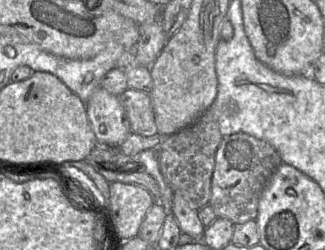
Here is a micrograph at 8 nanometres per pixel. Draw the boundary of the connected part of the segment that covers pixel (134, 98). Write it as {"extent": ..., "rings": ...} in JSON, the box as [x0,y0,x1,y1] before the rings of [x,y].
{"extent":[118,89,158,137],"rings":[[[127,89],[118,96],[118,99],[126,112],[131,133],[143,137],[151,137],[158,134],[149,94]]]}

